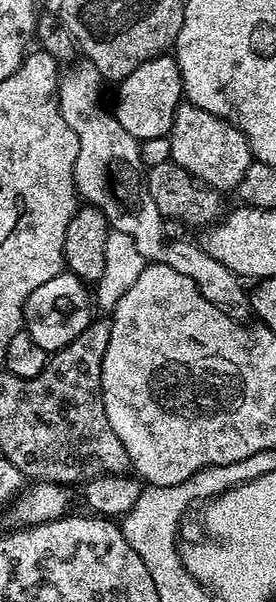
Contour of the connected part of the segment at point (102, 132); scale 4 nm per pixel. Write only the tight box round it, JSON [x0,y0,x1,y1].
[58,68,252,322]

